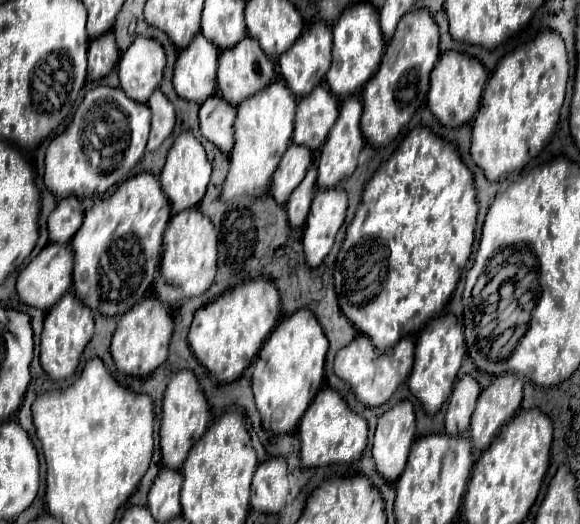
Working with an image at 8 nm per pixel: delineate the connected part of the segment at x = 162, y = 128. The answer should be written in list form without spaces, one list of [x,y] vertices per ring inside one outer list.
[[[154,90],[154,94],[148,100],[148,108],[152,112],[152,128],[150,128],[150,140],[146,150],[154,152],[172,134],[176,126],[176,112],[172,102],[166,100],[166,96],[162,96],[160,90]]]

